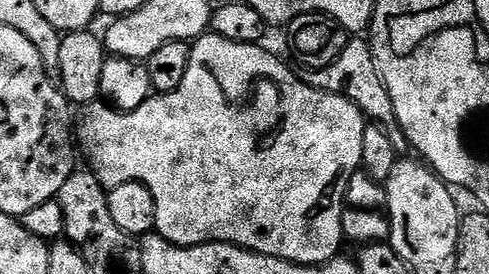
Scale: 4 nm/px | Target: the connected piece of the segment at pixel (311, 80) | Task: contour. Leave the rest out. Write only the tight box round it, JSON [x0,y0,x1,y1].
[305,38,408,154]

